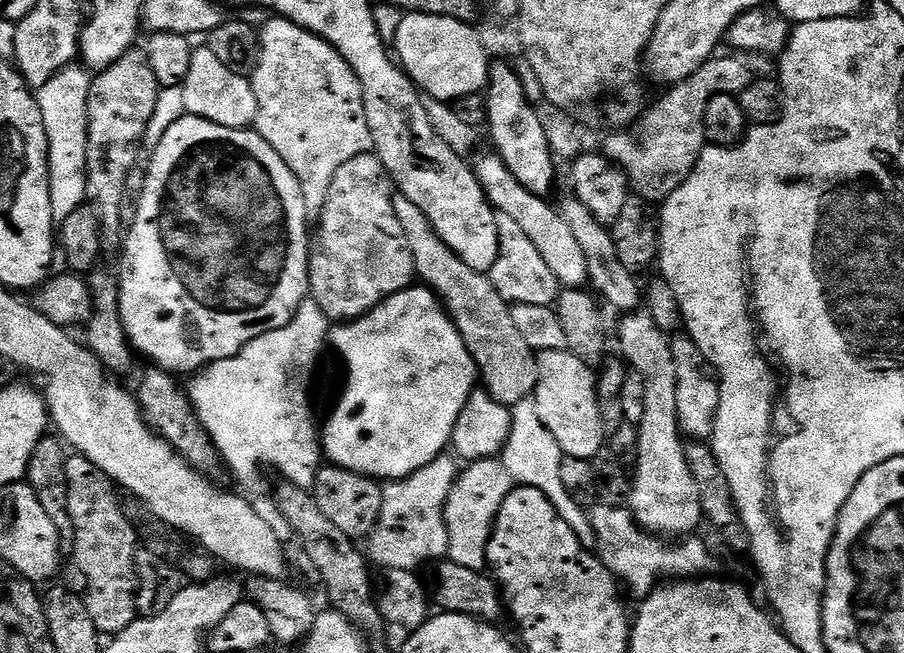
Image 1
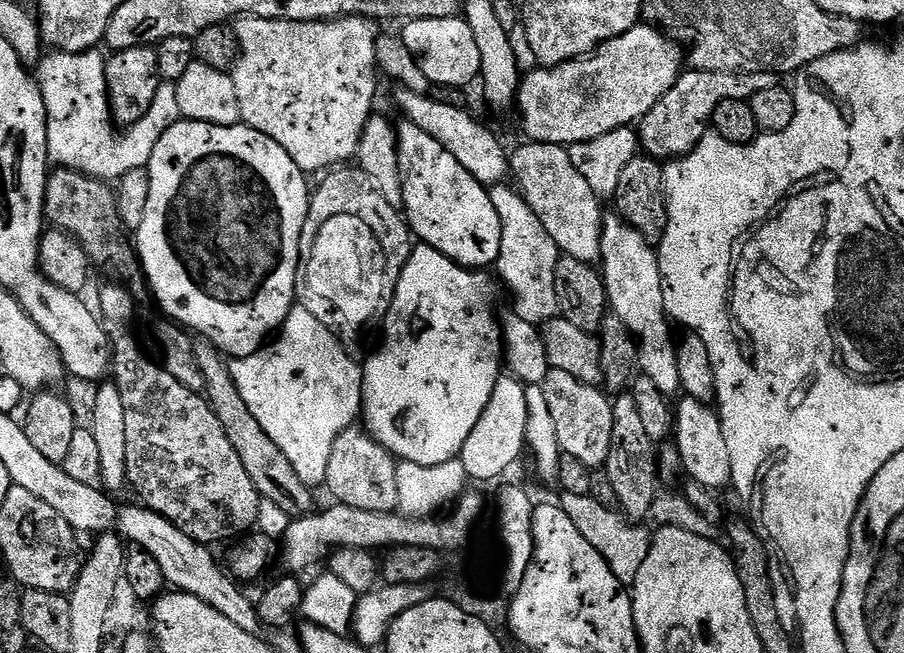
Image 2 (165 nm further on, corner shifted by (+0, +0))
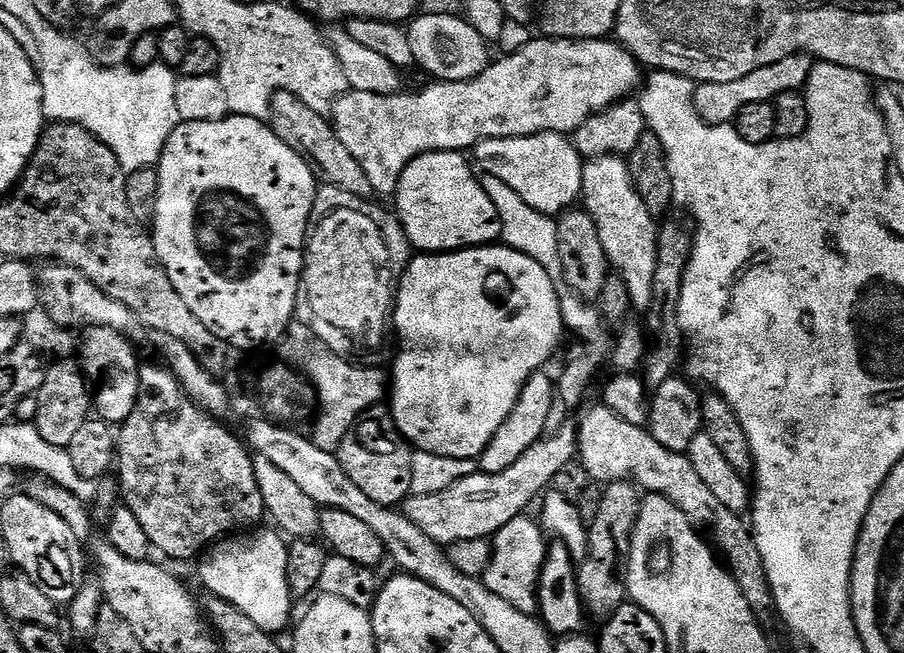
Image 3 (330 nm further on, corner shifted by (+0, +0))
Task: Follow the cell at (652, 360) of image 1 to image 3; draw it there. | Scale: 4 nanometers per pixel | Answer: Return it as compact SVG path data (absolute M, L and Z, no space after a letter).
M618 156L591 157L582 170L580 195L584 211L594 218L594 227L602 241L602 250L606 250L611 271L626 282L632 308L648 309L654 284L654 266L658 260L658 224L650 210L646 210L646 202L642 202L636 184L630 178L627 159Z

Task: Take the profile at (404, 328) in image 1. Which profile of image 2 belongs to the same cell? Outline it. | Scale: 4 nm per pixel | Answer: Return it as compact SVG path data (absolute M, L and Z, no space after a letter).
M417 243L408 255L392 305L382 321L384 341L380 349L362 364L363 423L374 439L401 461L438 466L438 462L457 459L466 446L466 438L470 438L470 430L478 426L478 420L494 394L505 358L502 329L496 312L497 281L492 281L488 274L484 270L463 268L428 244Z

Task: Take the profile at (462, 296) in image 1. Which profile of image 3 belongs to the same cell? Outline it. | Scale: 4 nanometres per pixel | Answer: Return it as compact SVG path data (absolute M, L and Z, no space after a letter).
M532 38L520 50L493 59L487 68L462 82L428 82L417 92L401 90L394 93L372 94L347 91L332 105L330 119L342 146L354 154L358 166L366 170L370 186L378 197L395 197L406 166L427 152L459 152L475 149L481 140L533 136L542 132L571 134L594 114L604 112L612 104L631 97L642 84L642 65L615 39L554 40Z

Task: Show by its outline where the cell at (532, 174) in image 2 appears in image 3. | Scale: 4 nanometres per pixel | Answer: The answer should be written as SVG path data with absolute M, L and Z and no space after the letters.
M542 132L533 136L518 136L514 138L490 138L481 140L474 149L476 155L475 163L484 167L483 171L494 178L502 178L526 206L534 206L542 214L556 218L560 213L567 212L581 199L582 190L582 170L585 161L580 155L580 151L572 145L571 139L563 132Z

